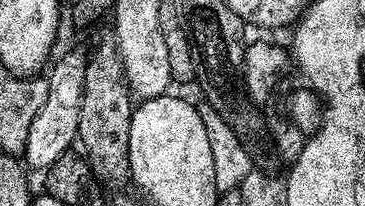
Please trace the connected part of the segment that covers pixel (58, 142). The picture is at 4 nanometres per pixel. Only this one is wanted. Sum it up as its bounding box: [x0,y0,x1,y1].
[22,52,86,171]

